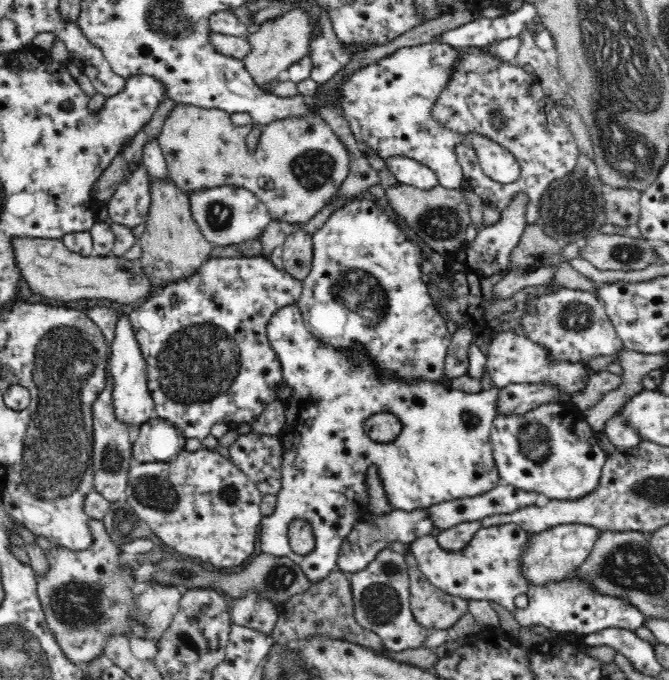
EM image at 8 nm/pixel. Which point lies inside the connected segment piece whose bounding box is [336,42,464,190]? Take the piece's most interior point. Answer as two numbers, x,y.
389,106

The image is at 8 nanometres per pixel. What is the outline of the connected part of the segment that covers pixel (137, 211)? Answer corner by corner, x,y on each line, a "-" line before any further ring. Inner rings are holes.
140,164
138,170
126,178
126,182
118,184
118,190
108,200
108,214
112,222
134,230
138,224
146,224
150,204
150,174
146,174

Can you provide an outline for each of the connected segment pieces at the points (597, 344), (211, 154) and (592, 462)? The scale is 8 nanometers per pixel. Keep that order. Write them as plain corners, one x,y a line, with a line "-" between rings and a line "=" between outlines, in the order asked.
564,288
552,296
536,296
536,302
532,304
538,306
540,316
534,318
526,310
526,318
520,322
524,324
524,336
536,344
548,346
552,358
586,364
590,356
614,356
618,350
624,350
624,342
618,338
618,332
596,294
=
176,104
172,112
168,114
168,118
164,120
164,126
158,138
162,154
168,164
168,176
188,196
198,188
224,186
224,184
248,188
268,206
272,220
290,222
290,224
310,222
330,202
330,198
340,190
340,186
350,174
350,154
344,142
338,138
338,134
334,134
334,130
318,112
304,114
304,116
290,116
284,120
272,120
270,124
262,124
260,146
254,154
248,154
246,138
250,136
252,130
254,130
254,124
236,126
232,122
232,116
224,110
=
548,402
532,412
526,412
524,416
496,416
492,434
490,434
490,444
494,450
494,460
496,460
496,468
500,472
502,484
508,484
526,492
538,492
552,500
580,500
592,494
600,484
602,468
608,460
608,454
598,446
594,428
578,412
580,408
570,402
566,404

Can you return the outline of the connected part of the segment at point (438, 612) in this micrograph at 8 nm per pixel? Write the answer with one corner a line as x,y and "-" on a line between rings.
412,550
404,554
410,574
410,610
414,620
426,630
450,630
466,614
470,614
470,602
440,592
428,584
426,576
418,570
418,562

